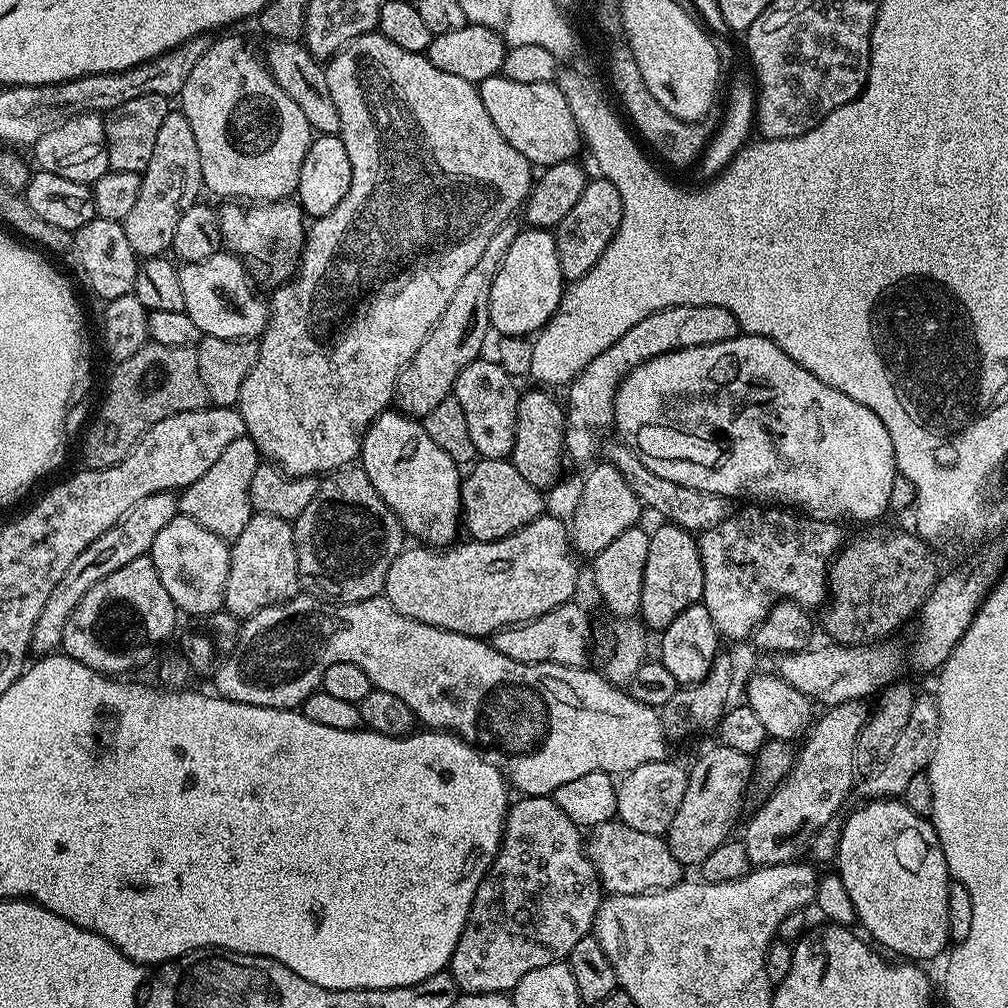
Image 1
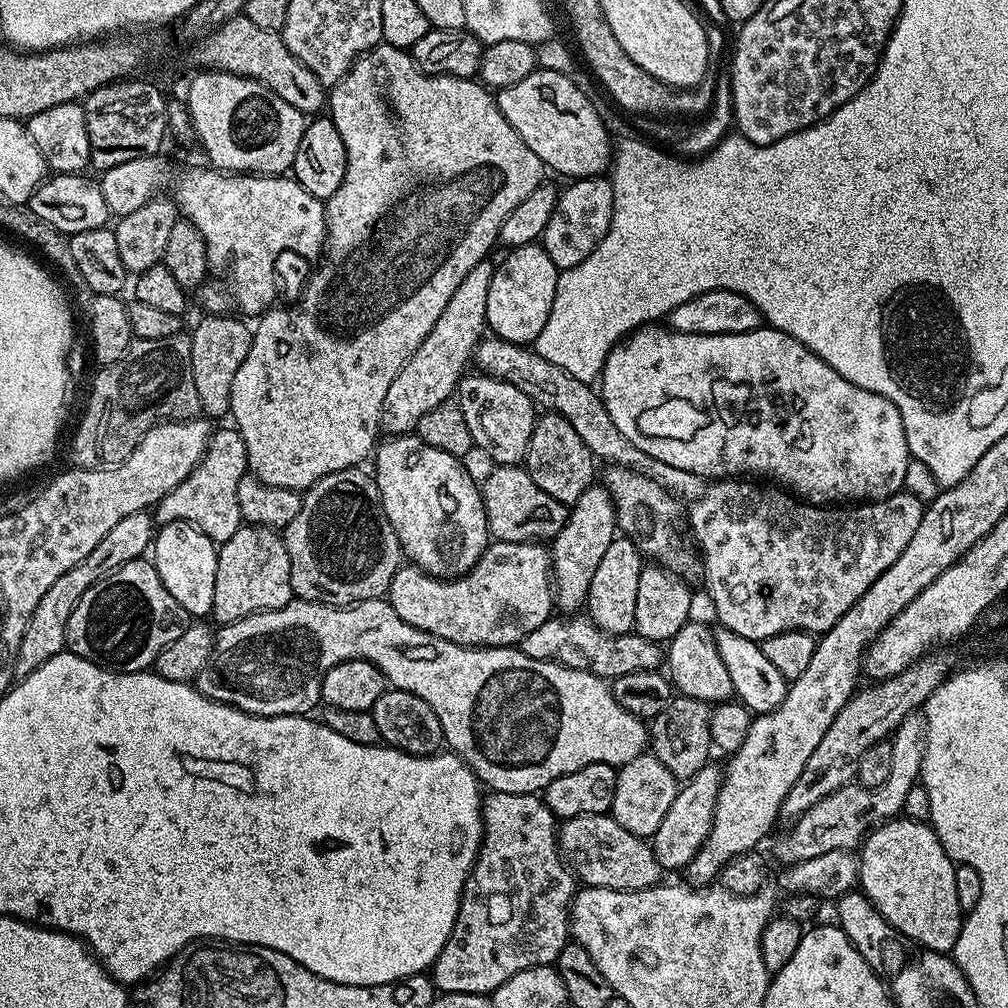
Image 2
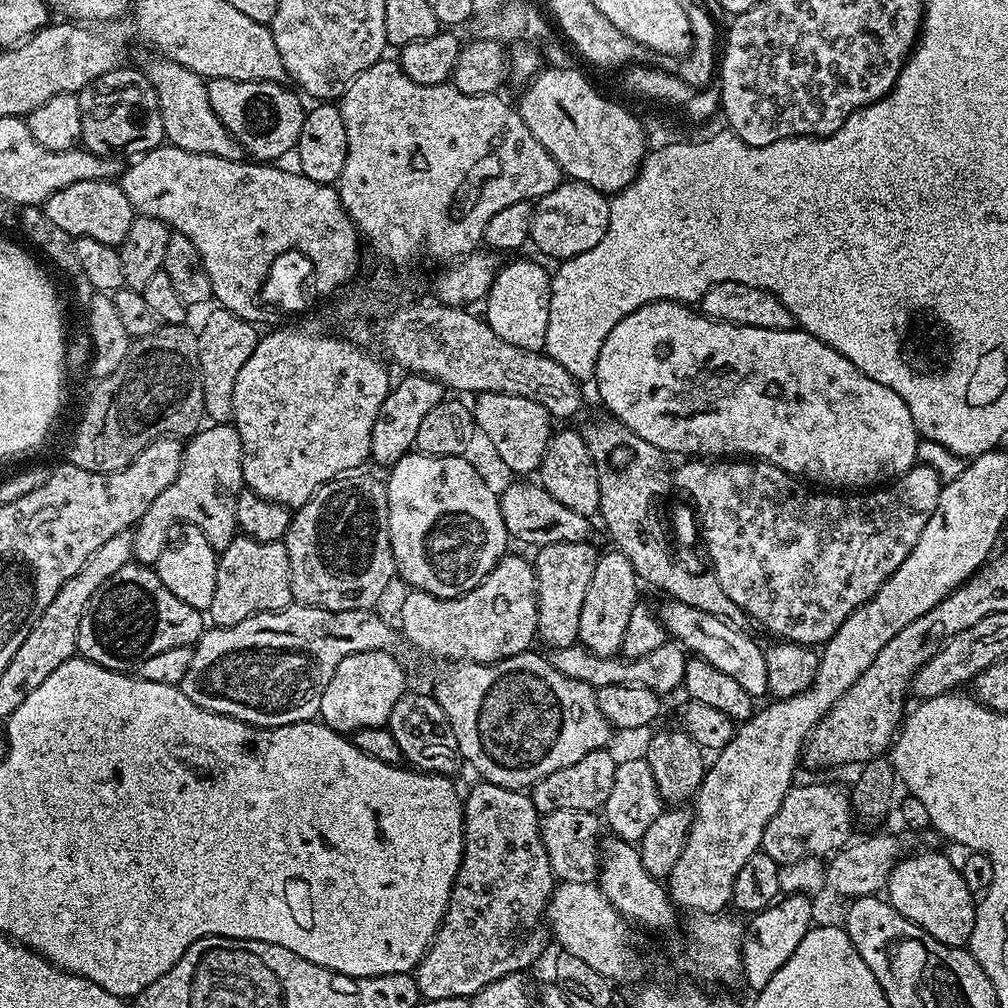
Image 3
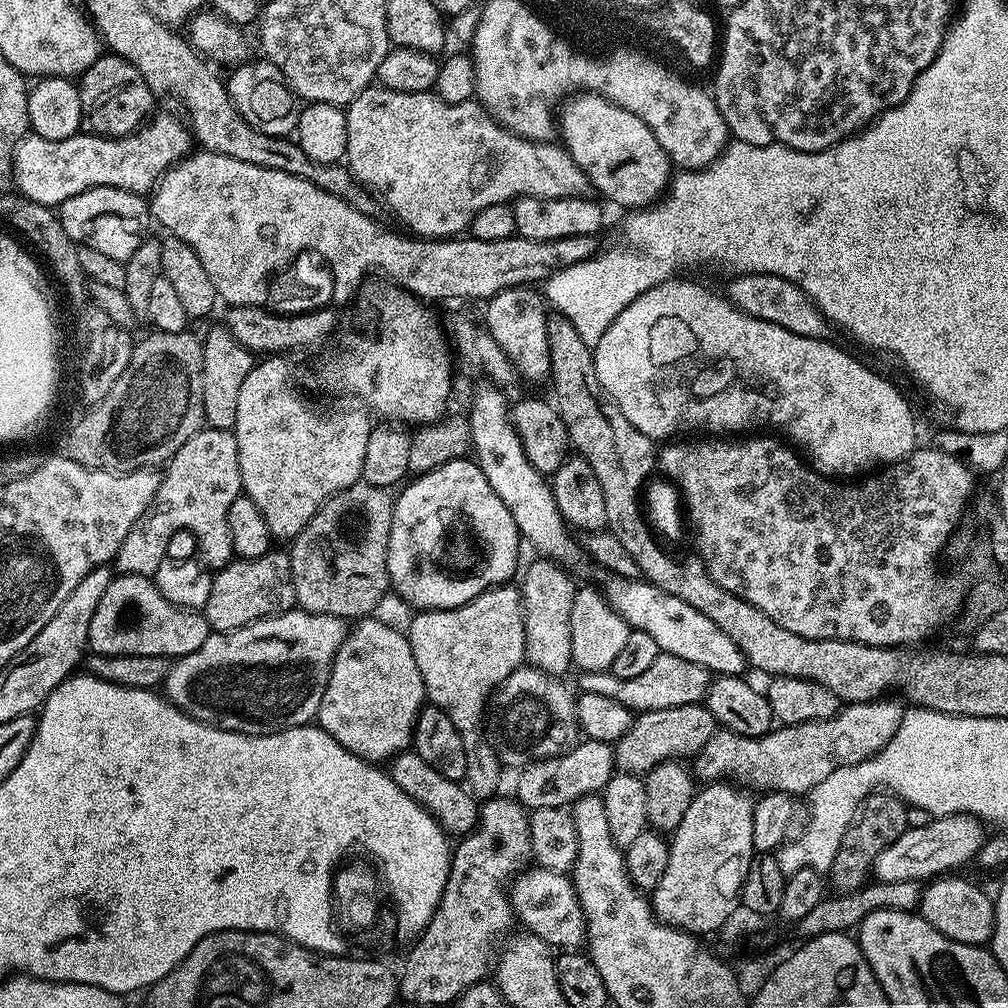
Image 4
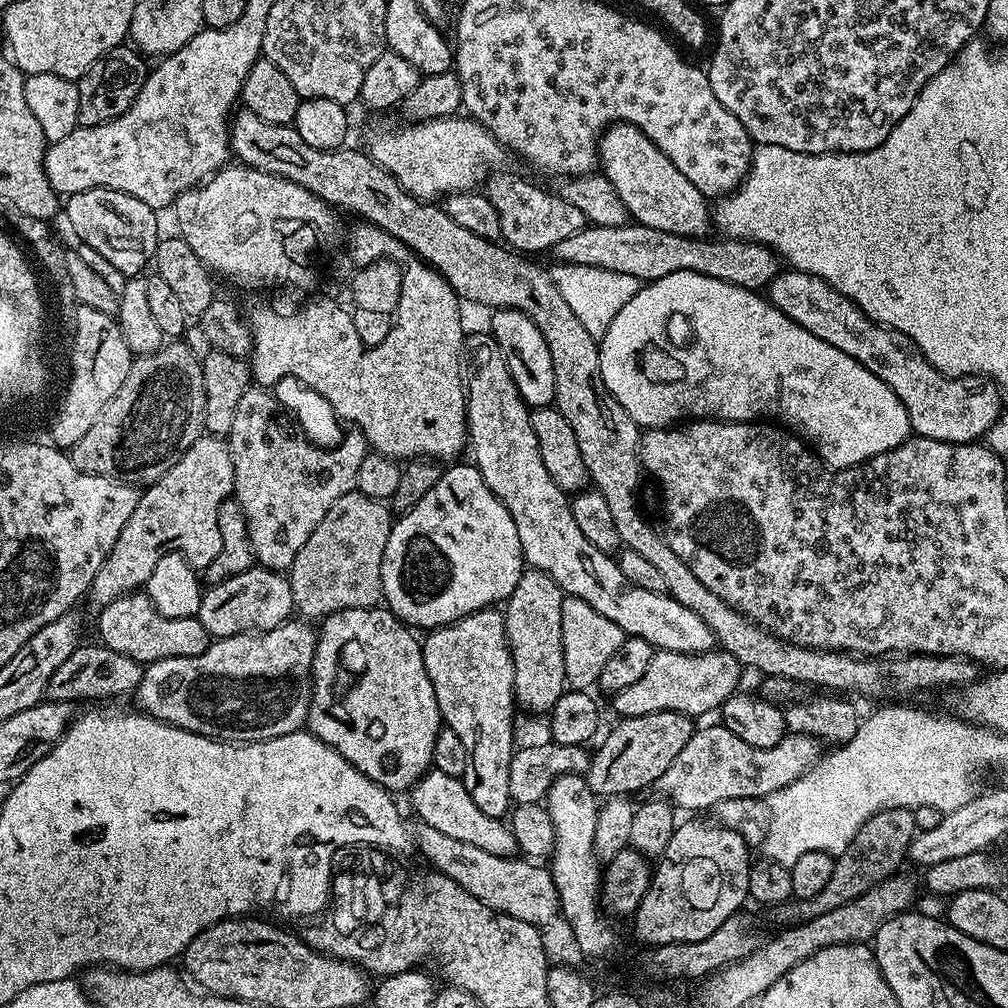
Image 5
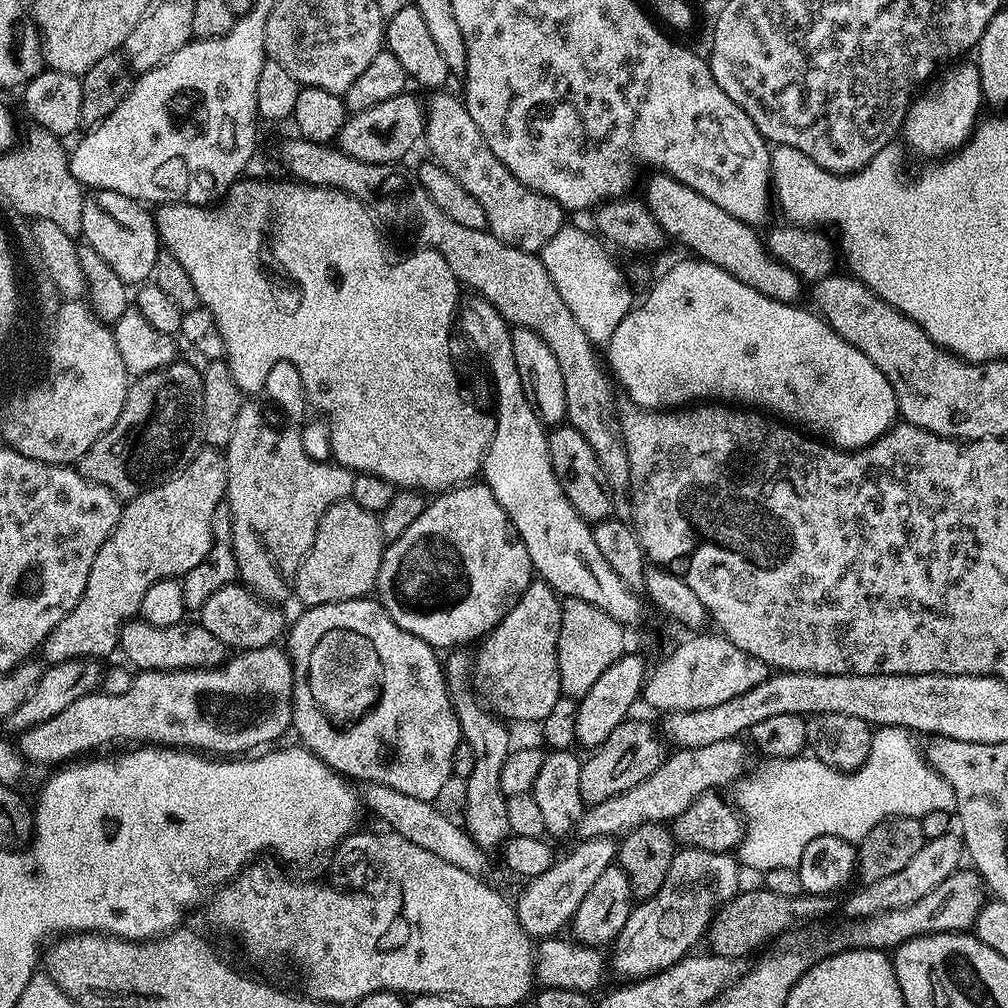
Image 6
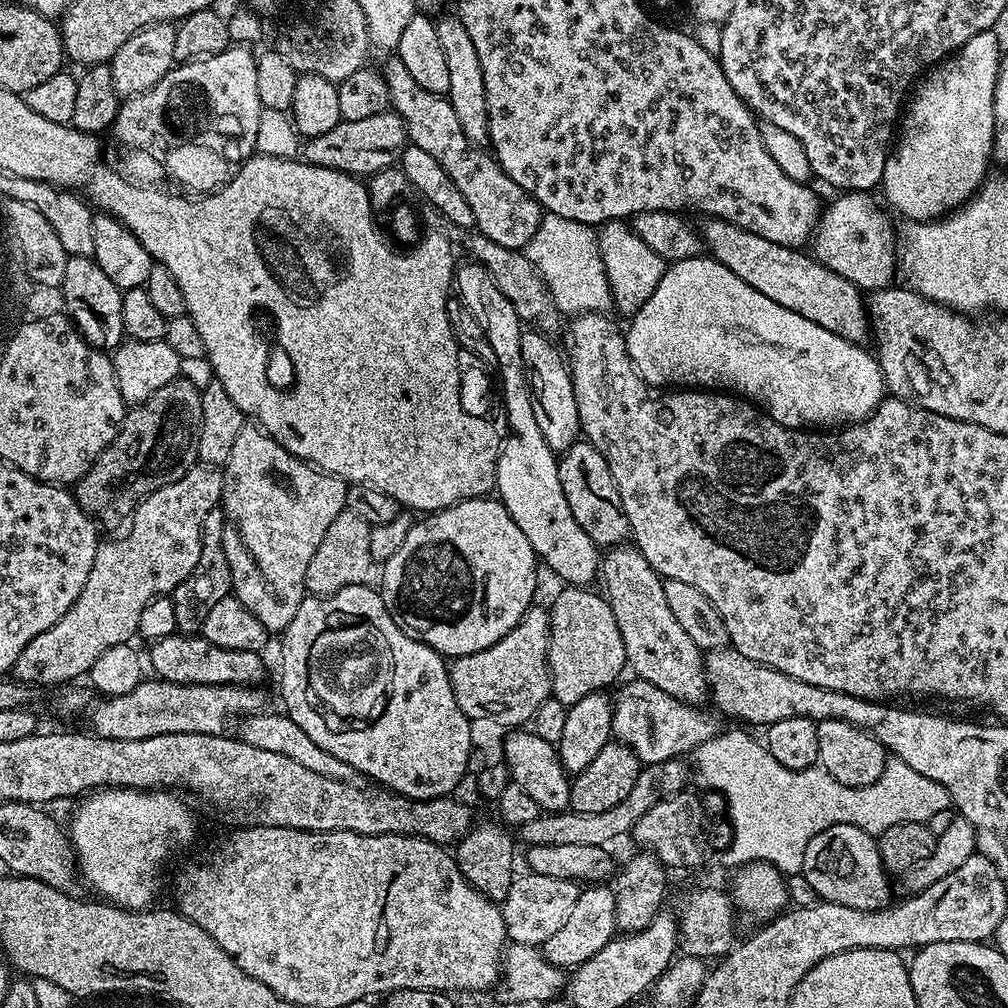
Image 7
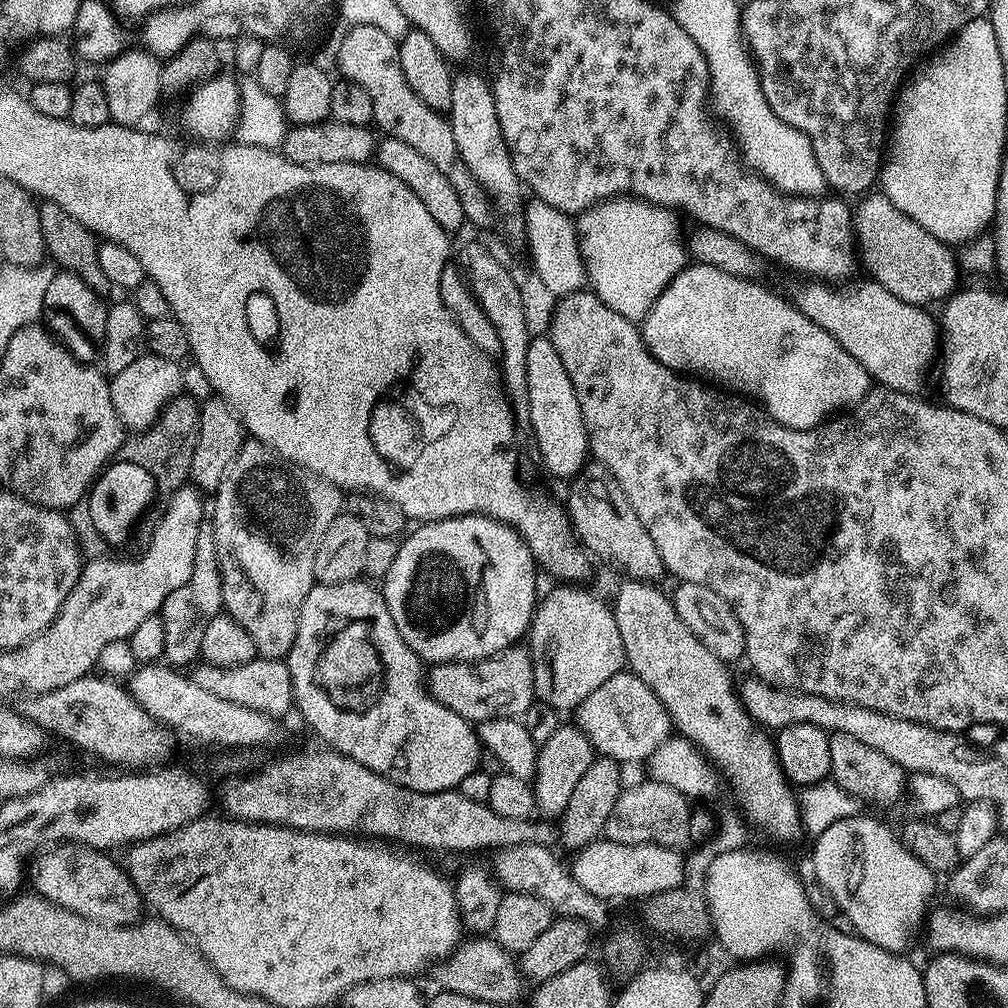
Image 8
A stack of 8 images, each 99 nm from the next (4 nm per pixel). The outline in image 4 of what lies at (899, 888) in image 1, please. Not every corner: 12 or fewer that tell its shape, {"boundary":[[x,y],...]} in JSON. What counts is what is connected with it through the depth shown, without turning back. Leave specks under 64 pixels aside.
{"boundary":[[960,874],[933,879],[918,912],[954,942],[984,946],[993,897]]}

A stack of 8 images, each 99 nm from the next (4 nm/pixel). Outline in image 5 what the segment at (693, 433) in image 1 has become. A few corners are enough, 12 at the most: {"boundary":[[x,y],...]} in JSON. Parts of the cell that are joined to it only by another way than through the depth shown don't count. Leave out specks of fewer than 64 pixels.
{"boundary":[[678,270],[598,343],[644,430],[775,422],[833,470],[898,394],[759,291]]}

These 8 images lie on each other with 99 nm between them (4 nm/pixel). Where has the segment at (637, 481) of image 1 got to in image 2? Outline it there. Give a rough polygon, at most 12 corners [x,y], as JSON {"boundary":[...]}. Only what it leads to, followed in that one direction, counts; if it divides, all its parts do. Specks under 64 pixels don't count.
{"boundary":[[492,334],[474,364],[578,430],[597,461],[633,468],[680,502],[705,477],[666,466],[614,426],[599,391]]}

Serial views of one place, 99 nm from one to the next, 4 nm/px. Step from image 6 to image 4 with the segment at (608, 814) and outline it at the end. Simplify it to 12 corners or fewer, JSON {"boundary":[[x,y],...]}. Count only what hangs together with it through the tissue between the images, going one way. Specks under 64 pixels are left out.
{"boundary":[[892,698],[765,736],[718,730],[704,782],[803,797],[894,738]]}

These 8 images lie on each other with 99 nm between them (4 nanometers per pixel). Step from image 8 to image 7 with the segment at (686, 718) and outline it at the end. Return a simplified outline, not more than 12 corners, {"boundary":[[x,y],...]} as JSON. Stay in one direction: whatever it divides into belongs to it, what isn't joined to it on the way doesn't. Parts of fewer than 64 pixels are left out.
{"boundary":[[635,546],[602,580],[627,667],[687,704],[709,699],[702,650]]}

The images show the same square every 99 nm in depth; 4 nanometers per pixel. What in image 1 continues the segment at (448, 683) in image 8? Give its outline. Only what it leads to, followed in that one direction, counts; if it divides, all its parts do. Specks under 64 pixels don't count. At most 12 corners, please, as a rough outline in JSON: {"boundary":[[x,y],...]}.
{"boundary":[[613,464],[587,469],[570,519],[594,558],[637,527],[638,494]]}

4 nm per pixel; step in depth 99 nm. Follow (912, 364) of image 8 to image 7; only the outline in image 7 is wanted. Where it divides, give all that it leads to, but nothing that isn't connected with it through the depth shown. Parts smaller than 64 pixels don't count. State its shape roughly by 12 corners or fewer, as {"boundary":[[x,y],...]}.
{"boundary":[[725,220],[705,249],[758,294],[865,343],[865,293],[807,251]]}

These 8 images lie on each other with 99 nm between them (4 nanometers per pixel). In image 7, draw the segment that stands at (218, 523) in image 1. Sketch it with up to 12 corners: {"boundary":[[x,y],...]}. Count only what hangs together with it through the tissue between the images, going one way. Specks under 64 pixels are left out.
{"boundary":[[197,466],[97,543],[74,606],[18,654],[25,686],[87,677],[195,572],[223,475]]}

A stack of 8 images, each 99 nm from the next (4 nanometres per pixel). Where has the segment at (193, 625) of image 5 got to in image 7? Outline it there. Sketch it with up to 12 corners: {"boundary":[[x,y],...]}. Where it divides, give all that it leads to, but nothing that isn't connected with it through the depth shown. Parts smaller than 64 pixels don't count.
{"boundary":[[202,634],[151,641],[146,660],[175,684],[259,685],[264,656]]}

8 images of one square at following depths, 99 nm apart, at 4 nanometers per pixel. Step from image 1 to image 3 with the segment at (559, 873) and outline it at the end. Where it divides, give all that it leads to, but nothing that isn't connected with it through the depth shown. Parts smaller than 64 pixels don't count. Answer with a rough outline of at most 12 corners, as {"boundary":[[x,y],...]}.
{"boundary":[[480,780],[414,969],[471,998],[544,952],[558,881],[531,795]]}

